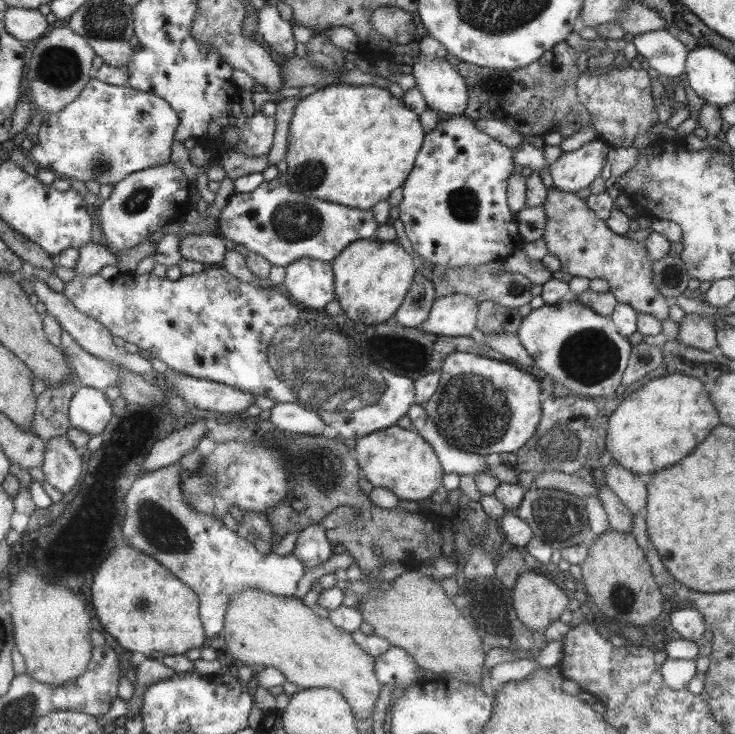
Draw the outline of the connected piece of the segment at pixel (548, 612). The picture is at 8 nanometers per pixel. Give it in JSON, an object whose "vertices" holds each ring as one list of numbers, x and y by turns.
{"vertices":[[531,570,524,571,520,575,511,588,514,611,524,627,540,633,551,622,558,620,557,616,567,606,567,596,553,582,549,582,543,576,537,576,537,573,533,573]]}

